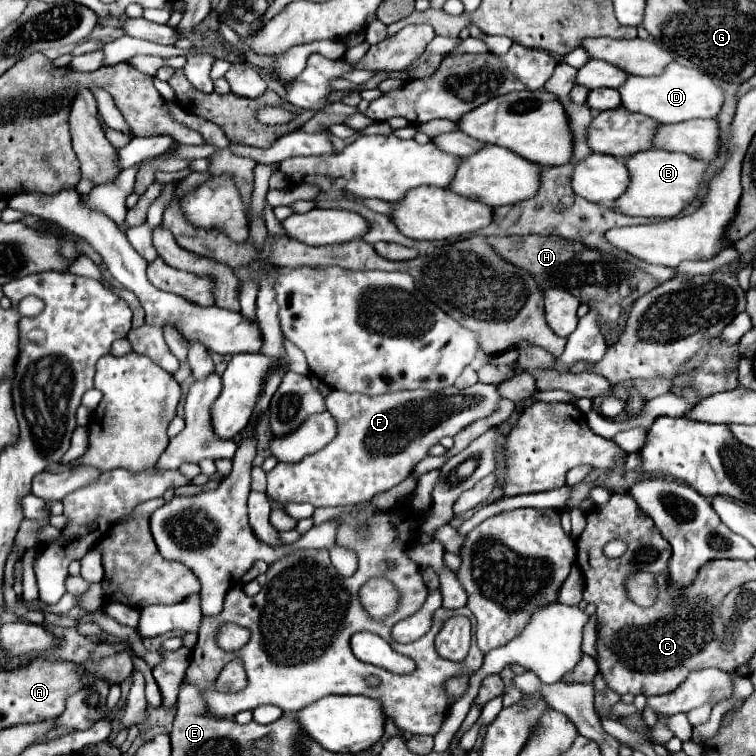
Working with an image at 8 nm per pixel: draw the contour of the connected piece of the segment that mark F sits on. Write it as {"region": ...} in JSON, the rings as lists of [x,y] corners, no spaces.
{"region":[[[476,383],[468,389],[446,387],[438,393],[398,391],[384,395],[360,395],[330,391],[326,409],[338,421],[338,435],[318,453],[298,463],[282,463],[270,471],[268,497],[278,503],[310,503],[314,507],[356,505],[372,495],[392,489],[404,481],[414,465],[428,457],[432,445],[442,437],[454,437],[476,419],[488,417],[500,401],[496,385]]]}

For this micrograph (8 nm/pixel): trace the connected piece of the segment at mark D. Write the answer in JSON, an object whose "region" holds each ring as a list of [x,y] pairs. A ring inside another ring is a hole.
{"region":[[[678,63],[666,65],[664,73],[652,77],[634,77],[630,75],[622,87],[618,87],[622,97],[622,107],[630,113],[642,113],[652,117],[658,123],[682,123],[688,119],[712,119],[718,115],[724,93],[722,89],[698,69],[682,67]]]}

